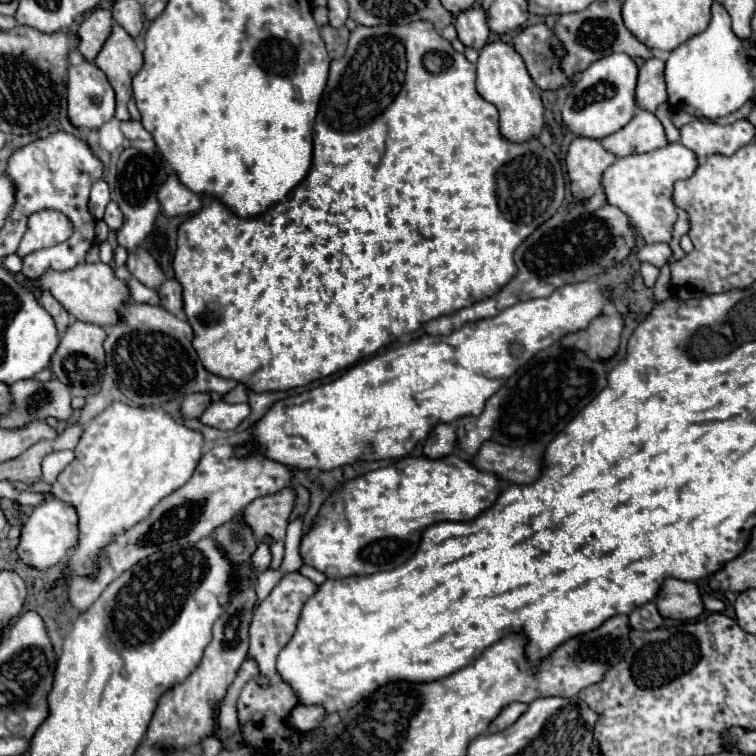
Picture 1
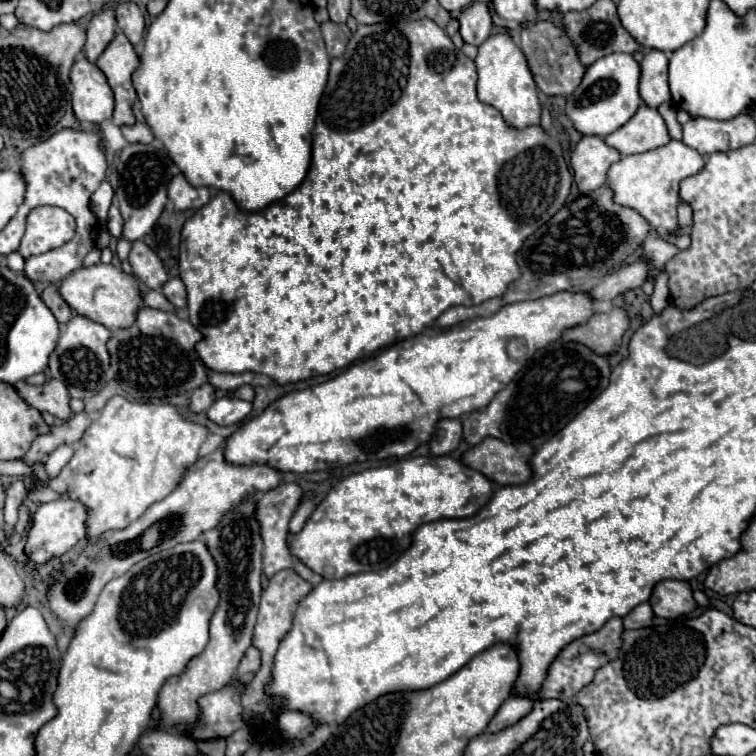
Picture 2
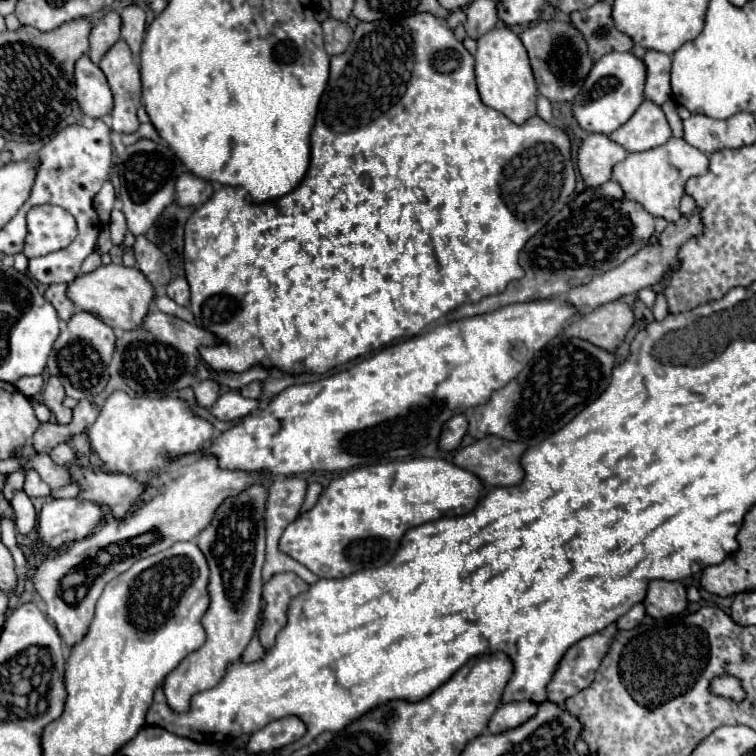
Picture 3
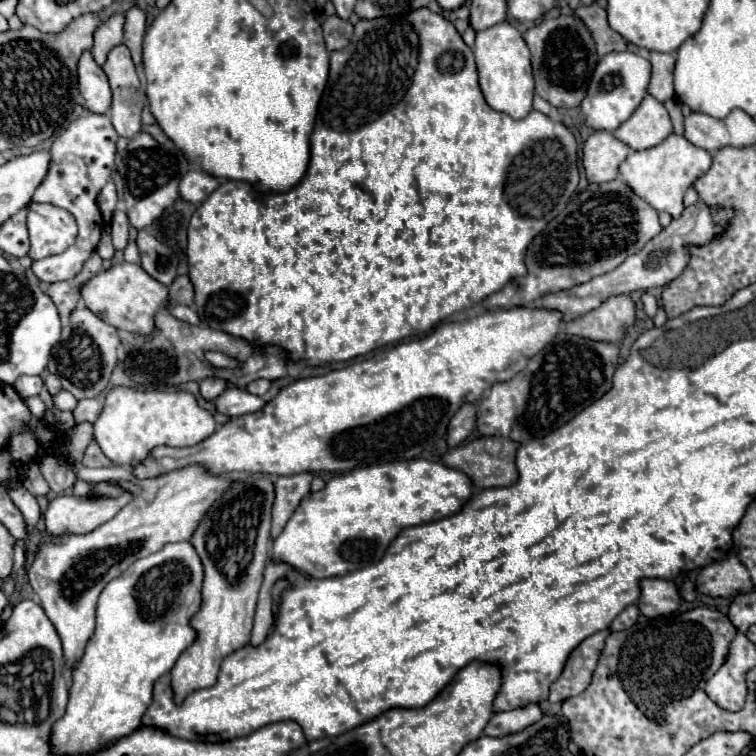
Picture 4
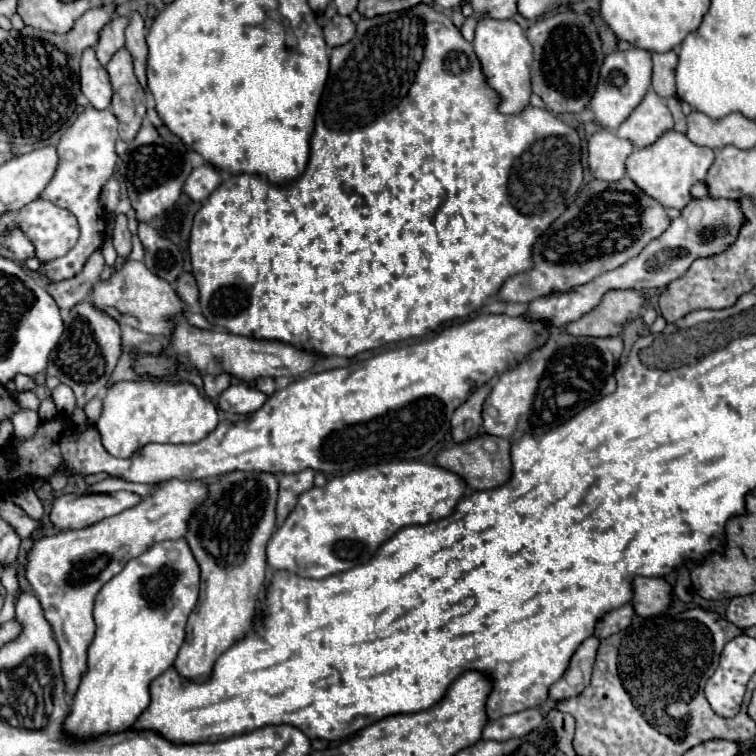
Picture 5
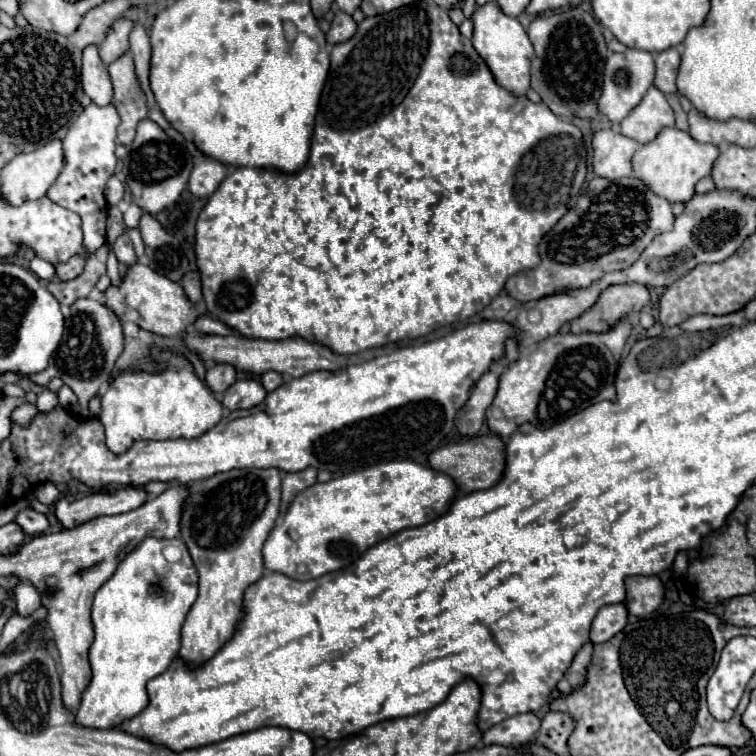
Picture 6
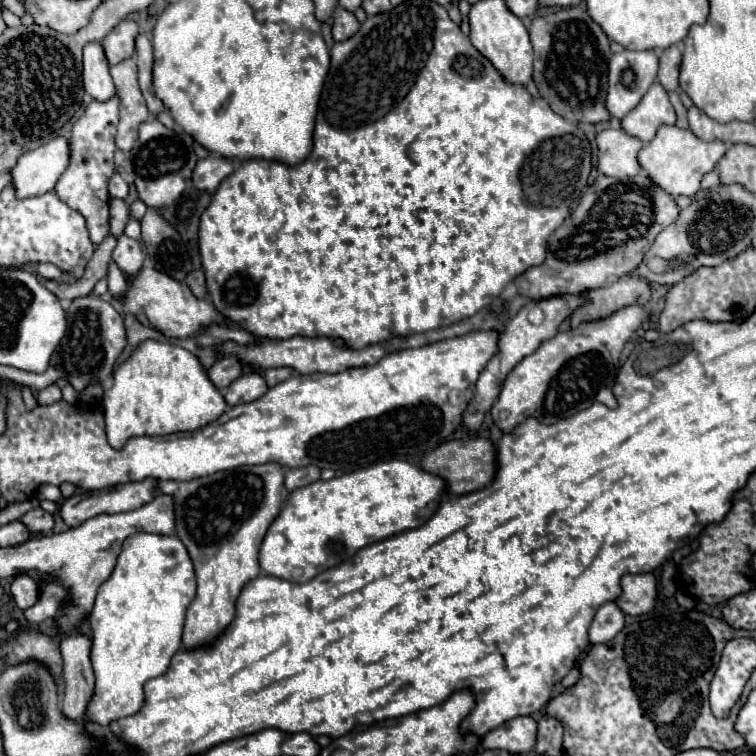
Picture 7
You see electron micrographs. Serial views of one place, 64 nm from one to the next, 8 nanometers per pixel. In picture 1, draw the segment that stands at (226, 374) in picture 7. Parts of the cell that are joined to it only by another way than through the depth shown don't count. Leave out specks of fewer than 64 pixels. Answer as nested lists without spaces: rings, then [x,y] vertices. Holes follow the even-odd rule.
[[[196,392],[196,394],[190,394],[182,400],[182,414],[184,418],[198,418],[202,416],[202,412],[208,408],[210,404],[210,394],[208,392]]]

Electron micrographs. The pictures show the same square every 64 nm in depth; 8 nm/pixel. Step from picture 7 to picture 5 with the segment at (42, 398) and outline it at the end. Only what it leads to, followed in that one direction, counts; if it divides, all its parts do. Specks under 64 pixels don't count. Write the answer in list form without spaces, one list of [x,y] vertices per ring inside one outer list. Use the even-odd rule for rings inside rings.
[[[48,396],[48,398],[44,398],[44,400],[40,400],[38,414],[40,414],[40,418],[42,418],[42,420],[52,420],[52,418],[58,414],[58,410],[56,410],[56,406],[54,406],[54,402],[52,402],[52,398],[50,398],[50,396]]]

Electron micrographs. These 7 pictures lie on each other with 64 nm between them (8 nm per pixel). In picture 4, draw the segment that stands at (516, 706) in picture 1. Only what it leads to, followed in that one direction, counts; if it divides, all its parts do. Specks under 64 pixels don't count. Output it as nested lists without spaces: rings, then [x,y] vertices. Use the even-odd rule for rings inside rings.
[[[528,704],[524,708],[510,710],[510,712],[500,712],[490,718],[490,722],[484,728],[484,734],[486,736],[508,736],[512,732],[522,732],[524,728],[528,728],[528,724],[536,724],[540,716],[542,716],[542,710],[536,704]]]

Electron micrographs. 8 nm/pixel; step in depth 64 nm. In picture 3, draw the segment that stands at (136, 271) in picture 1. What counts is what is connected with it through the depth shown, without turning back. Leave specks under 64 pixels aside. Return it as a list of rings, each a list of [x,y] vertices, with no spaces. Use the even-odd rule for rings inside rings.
[[[146,236],[136,238],[134,254],[136,254],[140,272],[144,272],[144,276],[154,284],[156,290],[164,290],[168,284],[168,278],[172,278],[166,254]]]

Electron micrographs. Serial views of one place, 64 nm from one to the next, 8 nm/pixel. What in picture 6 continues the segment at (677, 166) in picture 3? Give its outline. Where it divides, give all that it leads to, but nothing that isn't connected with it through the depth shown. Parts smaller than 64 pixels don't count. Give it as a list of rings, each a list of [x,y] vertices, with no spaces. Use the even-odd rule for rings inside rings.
[[[662,128],[652,142],[640,146],[632,158],[632,166],[634,174],[658,196],[670,202],[688,202],[694,196],[696,182],[710,174],[718,154],[720,148],[714,144],[696,142],[688,132],[682,132],[678,128]]]

